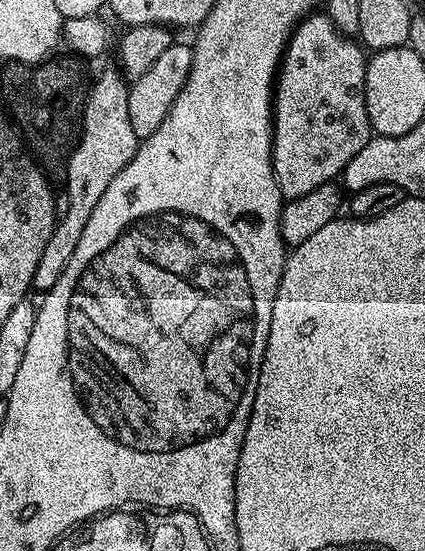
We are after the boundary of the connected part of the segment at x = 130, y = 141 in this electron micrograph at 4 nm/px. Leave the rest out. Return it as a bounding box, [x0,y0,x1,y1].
[32,69,139,292]

